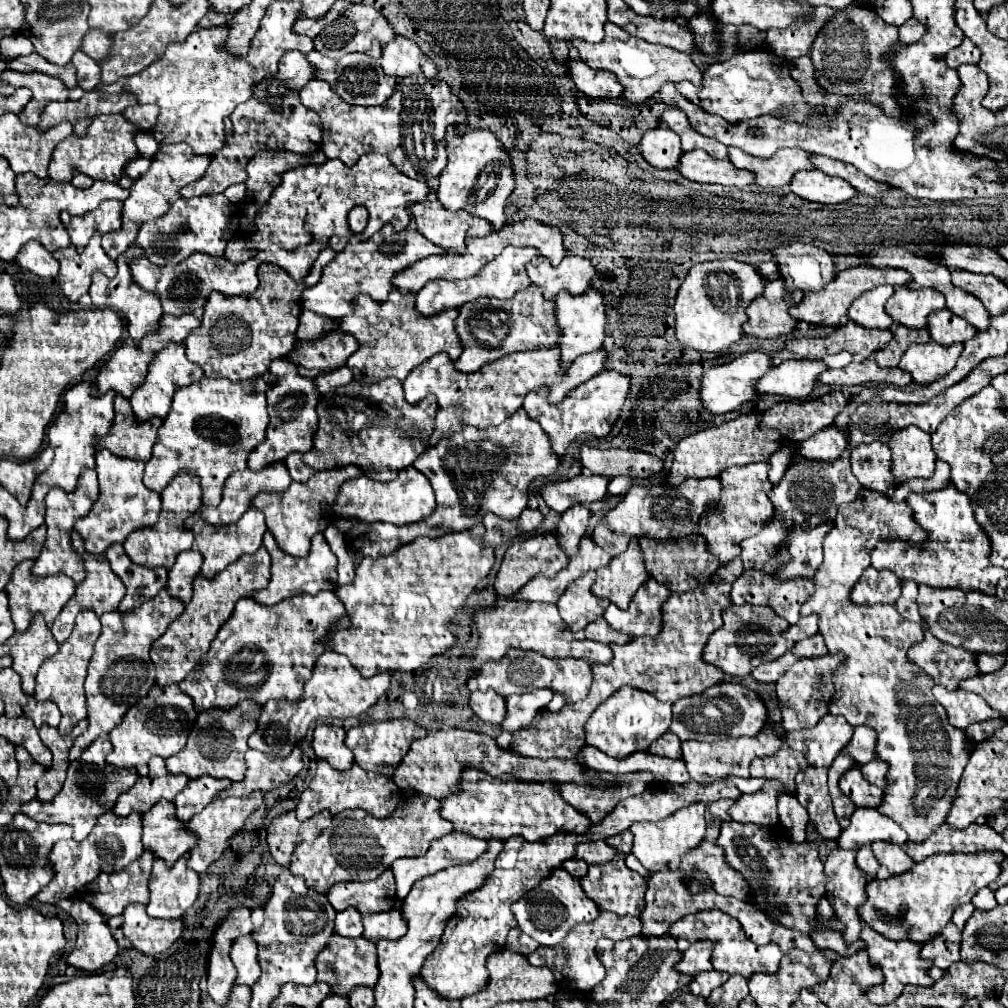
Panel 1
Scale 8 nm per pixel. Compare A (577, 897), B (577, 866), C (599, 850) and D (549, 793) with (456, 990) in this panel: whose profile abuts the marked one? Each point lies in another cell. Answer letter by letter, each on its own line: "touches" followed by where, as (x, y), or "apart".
A: touches (527, 892)
B: touches (567, 859)
C: touches (576, 846)
D: touches (544, 836)

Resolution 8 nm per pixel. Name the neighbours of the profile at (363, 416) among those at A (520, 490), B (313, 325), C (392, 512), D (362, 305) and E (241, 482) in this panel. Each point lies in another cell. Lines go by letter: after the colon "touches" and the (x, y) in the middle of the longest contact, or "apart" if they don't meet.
A: touches (419, 455)
B: apart
C: touches (391, 479)
D: touches (378, 381)
E: touches (288, 471)

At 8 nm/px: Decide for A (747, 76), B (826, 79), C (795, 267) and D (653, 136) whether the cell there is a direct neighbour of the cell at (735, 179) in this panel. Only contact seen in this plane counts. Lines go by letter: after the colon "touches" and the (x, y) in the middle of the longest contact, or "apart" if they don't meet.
A: apart
B: apart
C: apart
D: touches (678, 160)

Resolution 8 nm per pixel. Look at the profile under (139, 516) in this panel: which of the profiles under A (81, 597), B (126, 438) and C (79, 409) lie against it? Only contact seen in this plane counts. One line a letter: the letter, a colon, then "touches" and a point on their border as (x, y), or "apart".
A: touches (95, 555)
B: touches (120, 456)
C: touches (94, 459)

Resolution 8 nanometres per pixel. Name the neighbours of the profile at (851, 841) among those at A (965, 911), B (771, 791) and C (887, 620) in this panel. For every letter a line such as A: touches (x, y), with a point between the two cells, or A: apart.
A: apart
B: apart
C: touches (895, 822)

